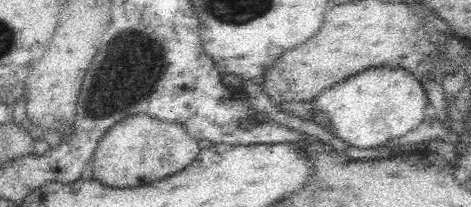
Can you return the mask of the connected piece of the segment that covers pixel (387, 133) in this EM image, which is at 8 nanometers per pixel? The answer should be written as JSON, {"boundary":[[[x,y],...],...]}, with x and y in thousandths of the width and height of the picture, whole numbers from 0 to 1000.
{"boundary":[[[826,324],[779,333],[762,362],[737,372],[728,401],[715,401],[652,498],[665,556],[682,536],[690,546],[694,585],[703,585],[699,618],[715,633],[715,662],[741,700],[754,691],[762,720],[794,715],[868,643],[898,585],[907,507],[909,464],[896,401],[856,329]]]}

